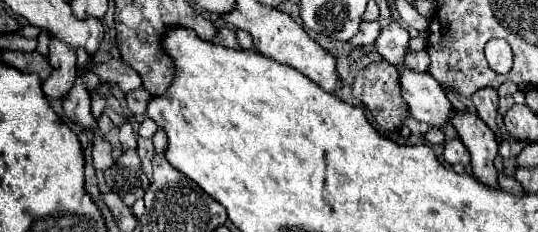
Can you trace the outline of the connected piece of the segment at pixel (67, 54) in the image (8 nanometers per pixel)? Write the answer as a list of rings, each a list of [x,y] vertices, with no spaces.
[[[50,39],[50,65],[54,69],[52,77],[44,83],[44,93],[48,99],[64,101],[68,91],[76,81],[76,51],[66,47],[66,43],[58,39]]]

